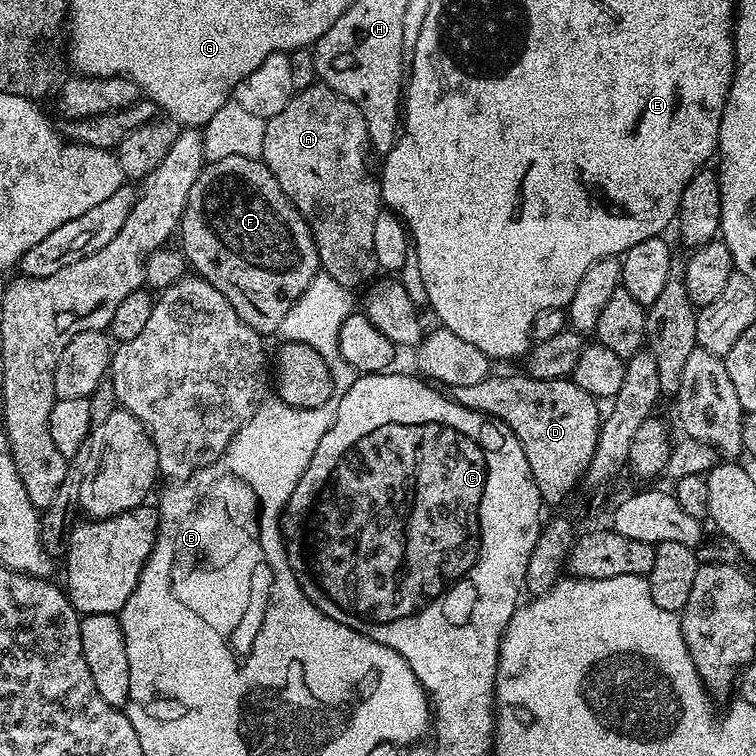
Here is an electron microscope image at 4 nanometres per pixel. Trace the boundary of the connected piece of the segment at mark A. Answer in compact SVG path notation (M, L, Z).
M323 82L311 84L306 90L296 92L278 114L267 117L264 165L278 178L278 186L308 223L323 275L334 278L338 286L352 290L359 284L367 285L377 275L374 258L374 221L382 211L379 179L368 169L370 145L366 118L342 94Z

